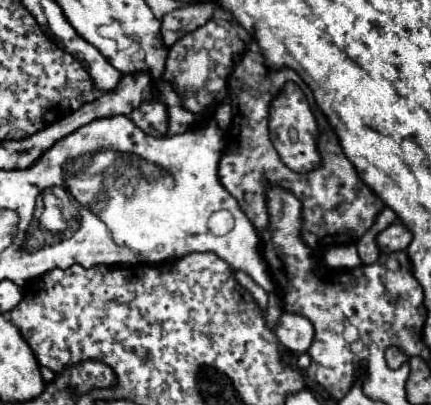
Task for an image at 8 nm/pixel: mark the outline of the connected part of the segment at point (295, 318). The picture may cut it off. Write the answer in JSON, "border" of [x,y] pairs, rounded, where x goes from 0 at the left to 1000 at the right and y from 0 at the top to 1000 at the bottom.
{"border":[[[657,770],[638,805],[638,825],[643,825],[643,840],[666,864],[680,864],[684,874],[703,874],[722,854],[731,815],[722,805],[722,790],[703,785],[698,775]]]}

